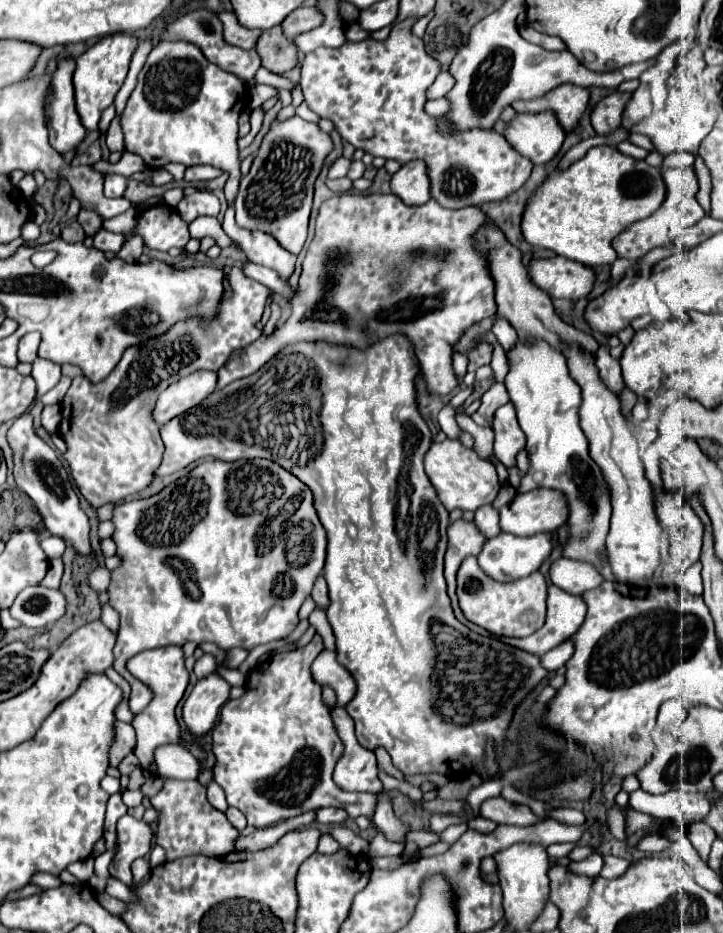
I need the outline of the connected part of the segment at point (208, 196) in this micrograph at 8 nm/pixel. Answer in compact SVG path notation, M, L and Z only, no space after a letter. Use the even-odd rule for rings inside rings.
M195 192L177 204L177 212L185 222L193 222L197 216L217 216L219 208L219 198L213 192Z

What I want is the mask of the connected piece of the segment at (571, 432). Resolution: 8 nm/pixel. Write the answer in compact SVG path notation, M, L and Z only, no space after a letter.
M517 340L517 344L505 354L509 362L505 386L515 404L519 426L527 436L527 452L531 460L531 470L523 480L523 490L535 486L561 490L569 500L569 524L573 524L573 544L565 546L565 556L593 562L601 568L605 580L617 582L609 564L599 558L609 532L611 504L607 484L599 466L589 456L587 438L579 426L577 408L581 404L581 388L569 376L565 356L545 340Z

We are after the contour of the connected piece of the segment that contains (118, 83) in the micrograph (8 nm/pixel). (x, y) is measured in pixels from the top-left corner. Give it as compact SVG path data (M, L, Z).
M113 34L101 38L95 46L91 46L87 52L83 52L75 60L75 74L73 74L73 86L75 86L75 106L77 114L81 118L81 124L87 128L87 132L99 130L101 112L113 104L115 94L125 82L131 56L137 48L137 38L131 34Z

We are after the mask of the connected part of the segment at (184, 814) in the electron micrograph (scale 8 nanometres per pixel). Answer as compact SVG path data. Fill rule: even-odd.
M167 780L163 790L151 798L153 808L161 812L159 826L155 830L155 842L165 848L167 860L177 860L191 854L225 856L233 852L233 842L239 830L229 824L223 812L215 810L205 796L205 788L179 788L179 782Z

